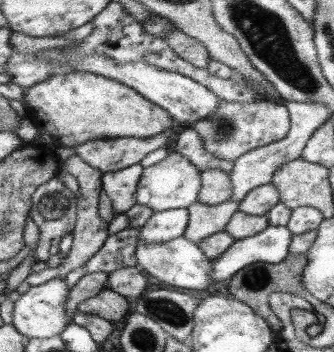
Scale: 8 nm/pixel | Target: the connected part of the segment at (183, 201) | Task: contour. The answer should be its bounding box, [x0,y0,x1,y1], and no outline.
[136,152,201,211]

